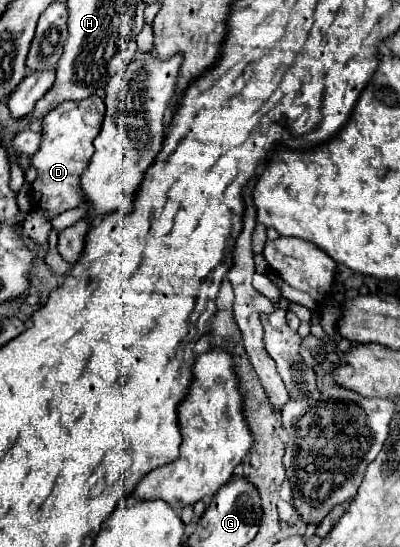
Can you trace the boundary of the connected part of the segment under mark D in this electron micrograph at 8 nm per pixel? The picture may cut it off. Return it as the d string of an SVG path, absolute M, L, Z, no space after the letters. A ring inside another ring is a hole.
M89 96L87 100L79 102L63 102L43 116L41 146L31 156L31 166L37 170L37 178L31 184L31 200L33 210L45 212L47 220L83 204L79 178L83 170L89 166L89 160L95 152L93 140L101 130L103 116L105 116L105 104L99 96Z

